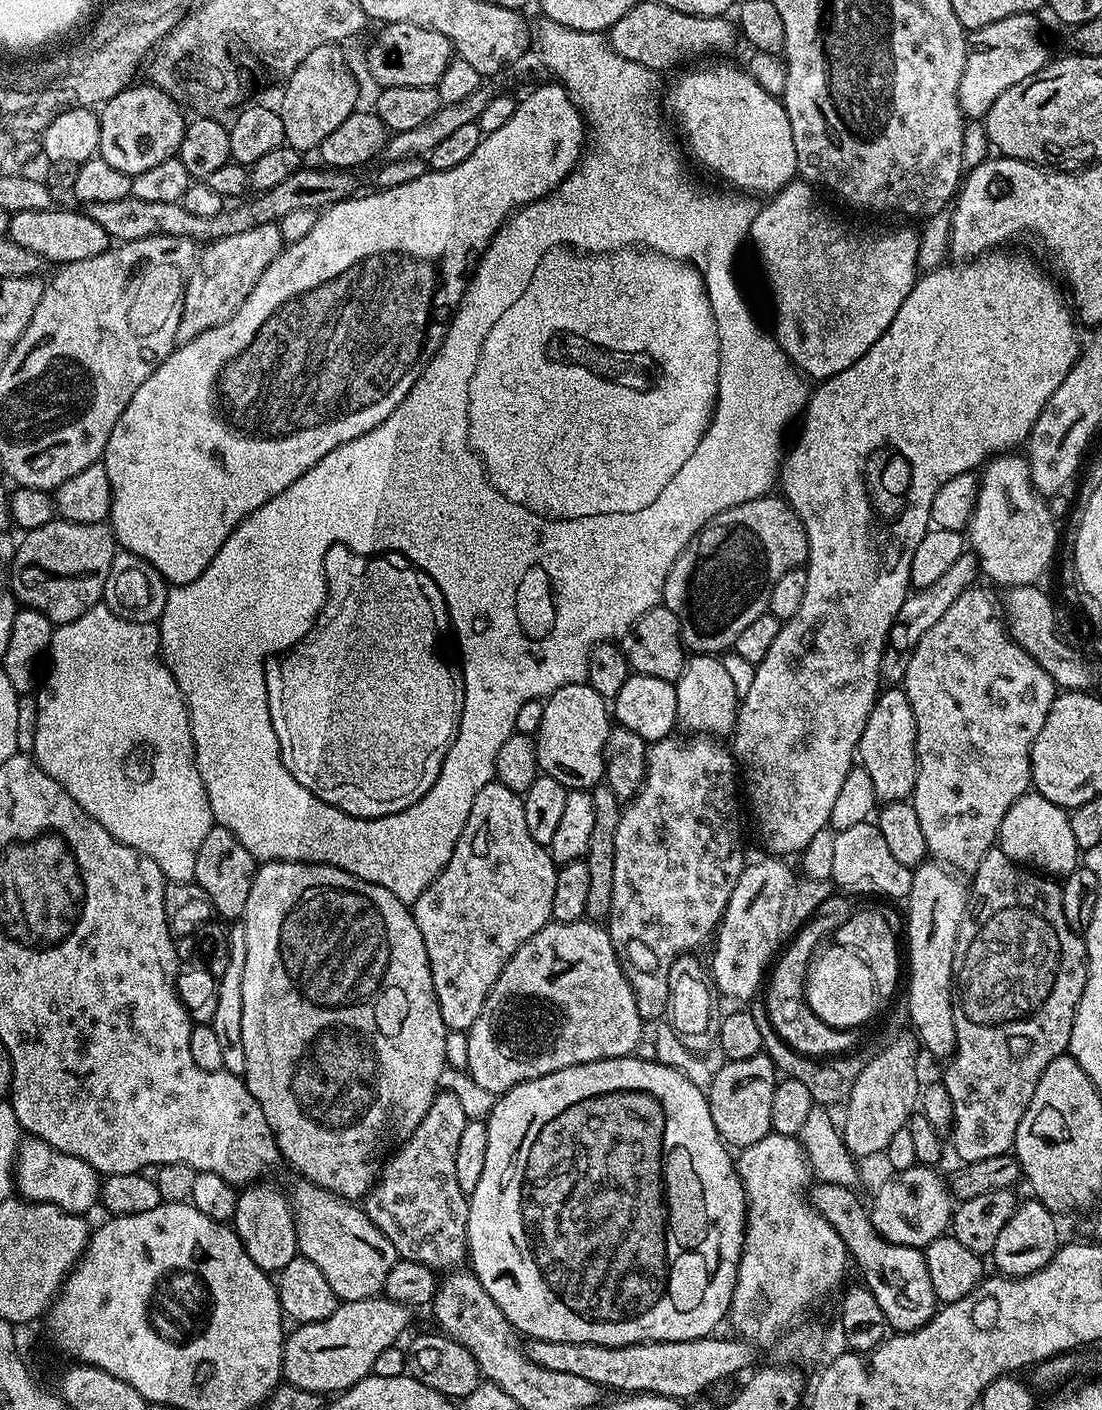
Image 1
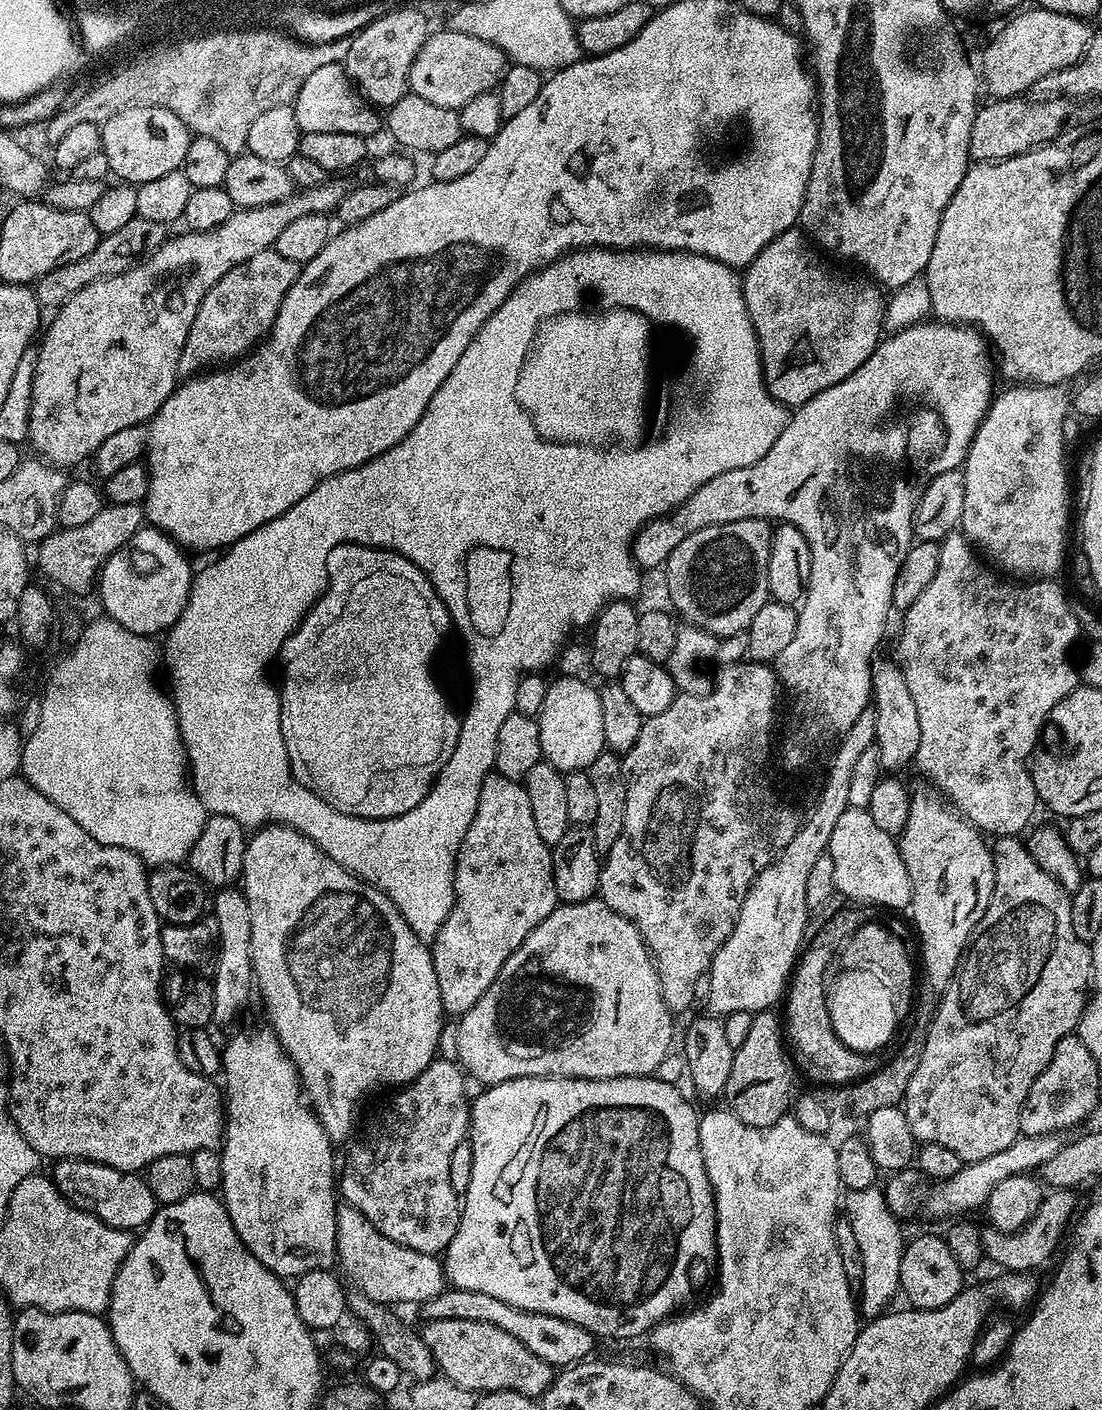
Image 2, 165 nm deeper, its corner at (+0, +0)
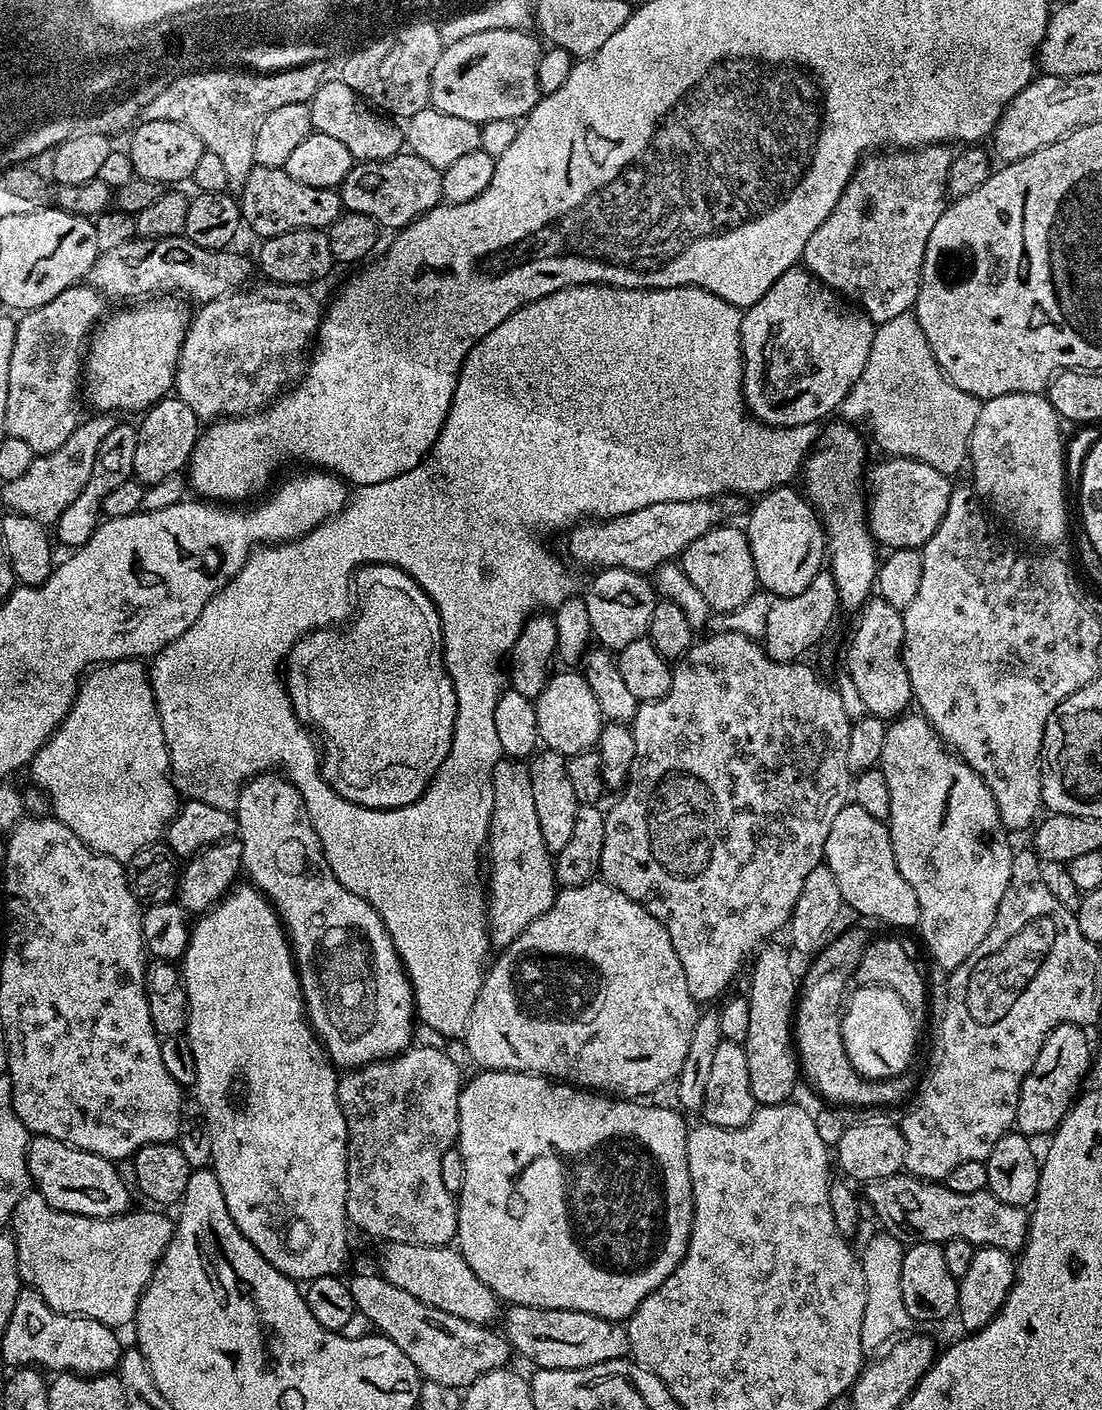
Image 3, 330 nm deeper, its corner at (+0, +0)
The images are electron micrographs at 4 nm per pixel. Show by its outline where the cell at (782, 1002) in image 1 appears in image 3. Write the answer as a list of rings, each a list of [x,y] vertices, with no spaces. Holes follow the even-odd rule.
[[[848,928],[841,936],[835,936],[811,957],[812,965],[798,984],[798,999],[794,1009],[794,1047],[799,1071],[803,1079],[805,1076],[812,1083],[813,1090],[825,1096],[829,1100],[827,1103],[832,1106],[845,1104],[848,1110],[859,1110],[903,1105],[914,1092],[911,1075],[894,1076],[890,1080],[869,1080],[852,1065],[846,1054],[840,1029],[842,1005],[846,1000],[844,987],[848,980],[850,984],[855,977],[858,962],[862,962],[862,954],[870,943],[870,935],[864,928]]]

